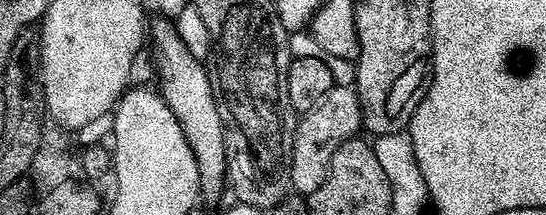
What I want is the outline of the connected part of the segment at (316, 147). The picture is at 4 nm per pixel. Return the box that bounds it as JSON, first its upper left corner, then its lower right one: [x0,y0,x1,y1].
[291,85,363,196]

